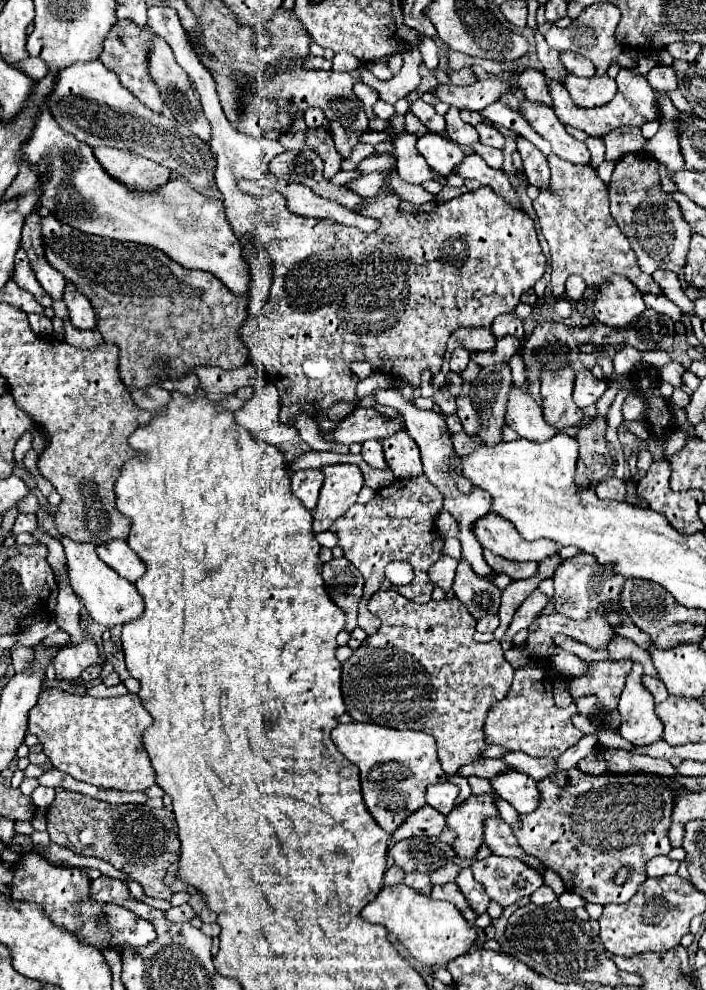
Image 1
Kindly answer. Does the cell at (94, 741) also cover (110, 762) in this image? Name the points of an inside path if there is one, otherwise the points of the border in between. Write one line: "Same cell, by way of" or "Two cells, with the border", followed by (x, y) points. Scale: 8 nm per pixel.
Same cell, by way of (105, 757)

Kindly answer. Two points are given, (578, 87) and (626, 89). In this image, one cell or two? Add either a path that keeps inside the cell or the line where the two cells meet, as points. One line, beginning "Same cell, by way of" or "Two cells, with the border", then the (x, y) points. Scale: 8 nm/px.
Two cells, with the border (564, 85), (572, 96), (575, 106), (589, 109), (604, 106), (615, 97), (617, 93), (616, 80)

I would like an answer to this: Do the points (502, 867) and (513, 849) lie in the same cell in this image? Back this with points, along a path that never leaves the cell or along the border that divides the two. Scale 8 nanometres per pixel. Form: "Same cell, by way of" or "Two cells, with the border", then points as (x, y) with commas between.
Two cells, with the border (492, 854), (518, 858), (521, 862), (528, 864), (531, 868), (542, 874)

